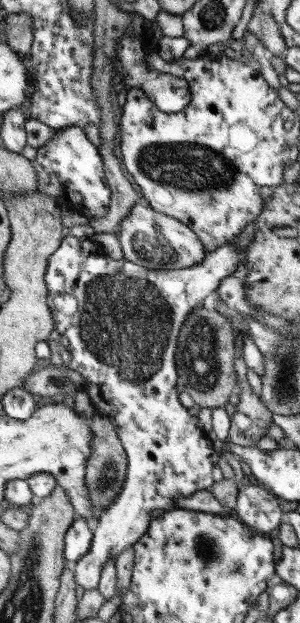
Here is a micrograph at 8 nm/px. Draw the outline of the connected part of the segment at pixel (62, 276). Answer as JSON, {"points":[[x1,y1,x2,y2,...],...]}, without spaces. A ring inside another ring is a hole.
{"points":[[68,235,63,236,58,249,46,260,43,276,46,303,51,311,53,329,60,334,57,347,62,366,84,378,82,390,98,415,110,421,127,456,127,475,118,497,97,517,87,553,70,566,74,582,84,591,95,588,100,571,109,558,115,560,120,552,144,534,152,510,172,510,176,499,188,497,197,490,208,490,209,486,223,479,218,467,218,454,198,427,197,417,188,414,188,409,178,399,179,392,175,386,179,380,174,350,179,328,187,314,201,306,204,297,215,291,220,280,235,271,238,264,245,266,246,252,243,252,243,257,234,243,233,240,206,253,200,264,190,268,150,270,123,259,111,260,100,252,93,240,77,240]]}

